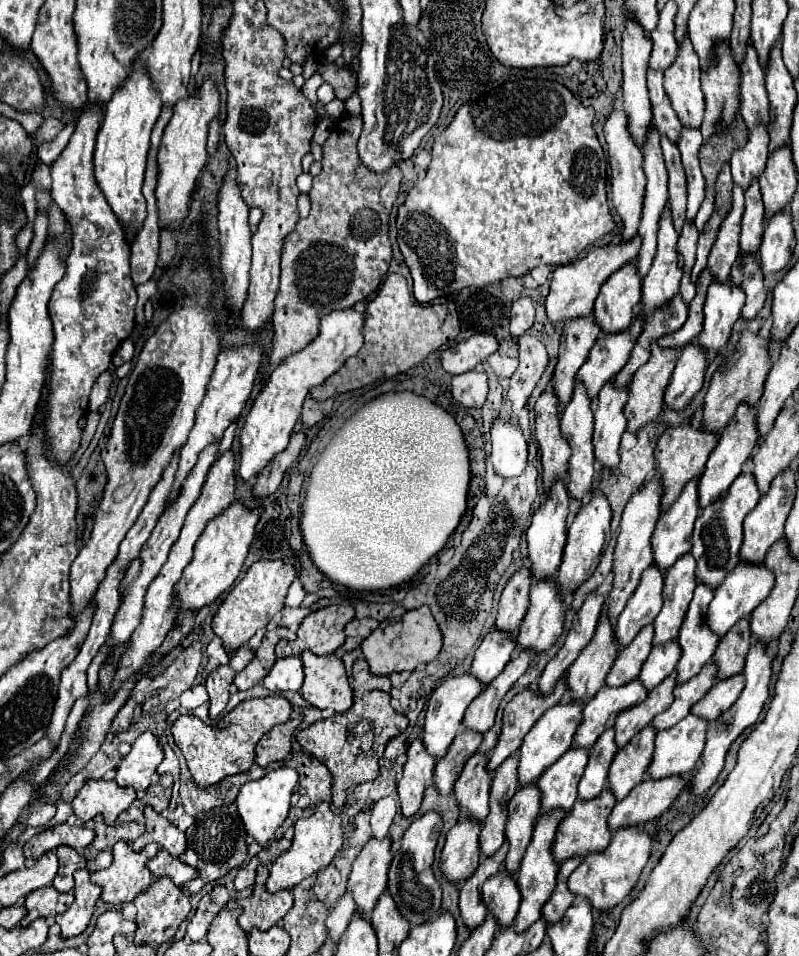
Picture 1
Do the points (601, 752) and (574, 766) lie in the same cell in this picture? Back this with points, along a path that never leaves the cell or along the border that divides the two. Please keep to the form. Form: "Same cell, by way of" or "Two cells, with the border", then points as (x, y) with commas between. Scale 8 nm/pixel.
Two cells, with the border (578, 800), (577, 788), (580, 779), (584, 774), (584, 769), (586, 768), (589, 759), (589, 750)

